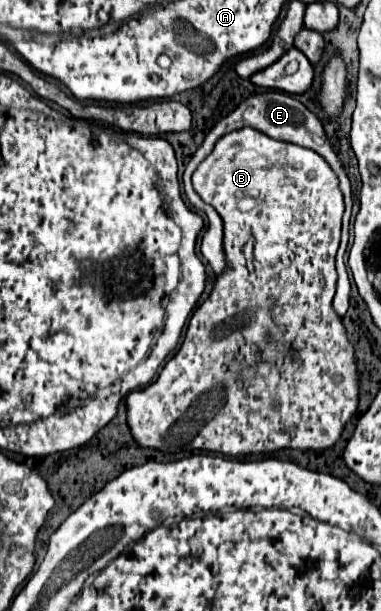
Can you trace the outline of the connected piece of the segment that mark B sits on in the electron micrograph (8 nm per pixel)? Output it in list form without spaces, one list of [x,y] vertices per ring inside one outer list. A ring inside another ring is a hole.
[[[247,127],[231,131],[217,141],[213,153],[193,173],[193,187],[223,219],[225,269],[217,275],[207,301],[193,313],[183,345],[175,357],[165,363],[155,381],[127,395],[127,425],[131,437],[137,445],[163,453],[177,453],[179,447],[181,451],[217,451],[229,457],[279,449],[323,451],[333,447],[359,403],[354,348],[347,339],[341,317],[333,309],[337,283],[335,253],[339,249],[343,217],[343,193],[337,175],[319,153],[293,143],[275,141]],[[277,341],[283,341],[297,357],[285,361],[285,353],[279,359],[275,351]],[[253,343],[261,345],[263,359],[257,365],[247,363],[239,375],[241,381],[237,381],[229,375],[229,359],[235,359],[239,351],[245,359],[253,359]]]

